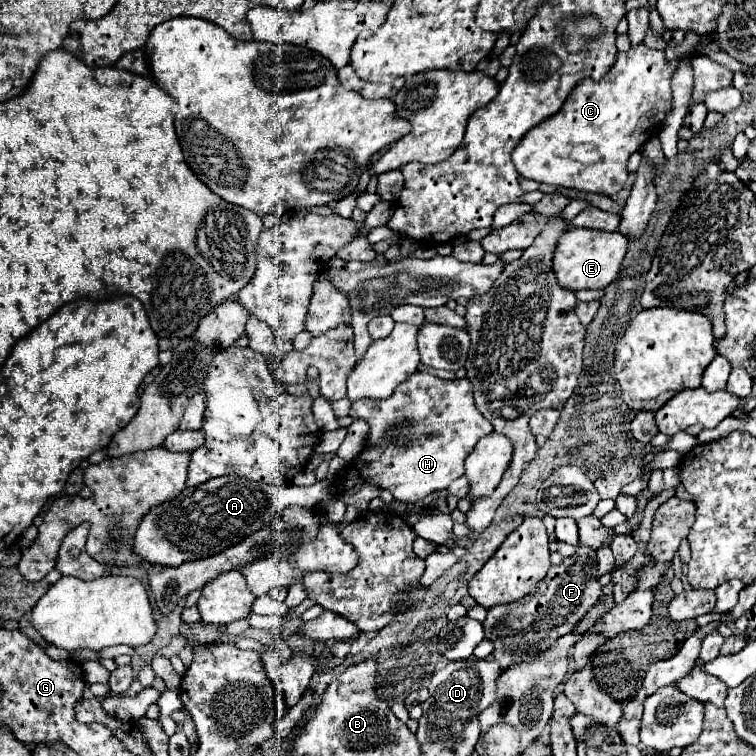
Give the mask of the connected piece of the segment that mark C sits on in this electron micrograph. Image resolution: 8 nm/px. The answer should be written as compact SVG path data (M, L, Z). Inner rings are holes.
M645 45L631 47L627 53L619 53L615 67L601 79L585 79L581 81L573 91L571 97L567 97L565 105L559 113L545 119L541 125L533 127L523 139L521 145L513 151L513 163L523 179L533 179L537 183L547 183L555 187L569 187L577 191L591 191L601 195L615 195L623 189L627 181L627 161L629 157L639 151L645 141L655 133L655 127L663 123L665 115L671 111L673 97L671 97L671 75L679 61L667 61L663 51L649 49ZM575 145L593 145L599 153L597 163L581 163L571 157Z

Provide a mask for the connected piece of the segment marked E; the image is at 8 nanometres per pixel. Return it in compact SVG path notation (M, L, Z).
M569 229L553 251L553 271L563 289L605 289L617 275L627 253L627 237L621 233L601 233L593 229Z

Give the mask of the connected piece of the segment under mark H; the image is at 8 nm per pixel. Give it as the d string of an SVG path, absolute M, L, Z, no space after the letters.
M413 373L409 381L401 383L395 393L387 399L359 399L351 405L349 415L353 419L365 419L369 423L369 437L365 449L349 463L349 469L355 469L359 479L373 479L375 485L393 493L397 501L417 503L433 491L447 489L451 481L459 479L465 473L465 457L473 451L475 443L493 431L493 425L477 411L473 401L473 385L469 379L441 381L429 373Z

